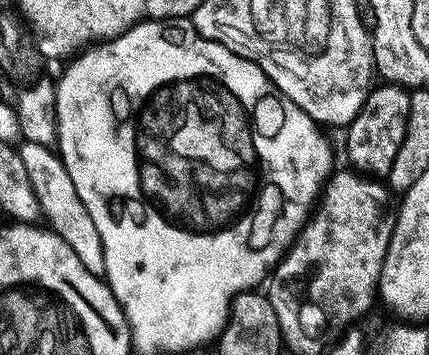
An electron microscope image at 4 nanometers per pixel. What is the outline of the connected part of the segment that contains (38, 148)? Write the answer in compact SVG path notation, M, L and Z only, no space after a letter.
M23 142L17 148L17 152L24 161L24 169L28 169L28 181L32 181L41 218L47 219L45 222L49 230L56 232L64 241L64 245L68 245L68 249L72 249L72 253L80 257L88 273L99 277L105 276L104 245L100 241L100 233L92 217L88 217L88 209L84 209L84 201L80 201L80 193L76 193L76 185L72 185L72 177L68 177L68 169L61 158L50 147L29 142Z

